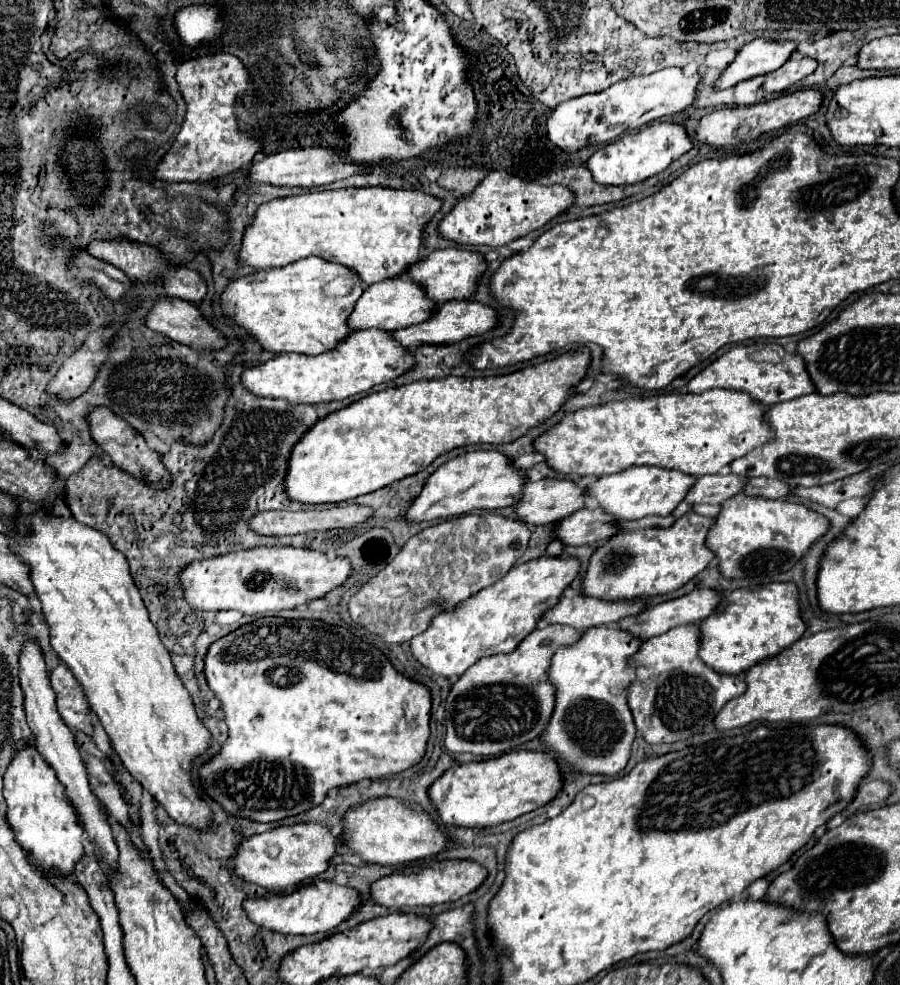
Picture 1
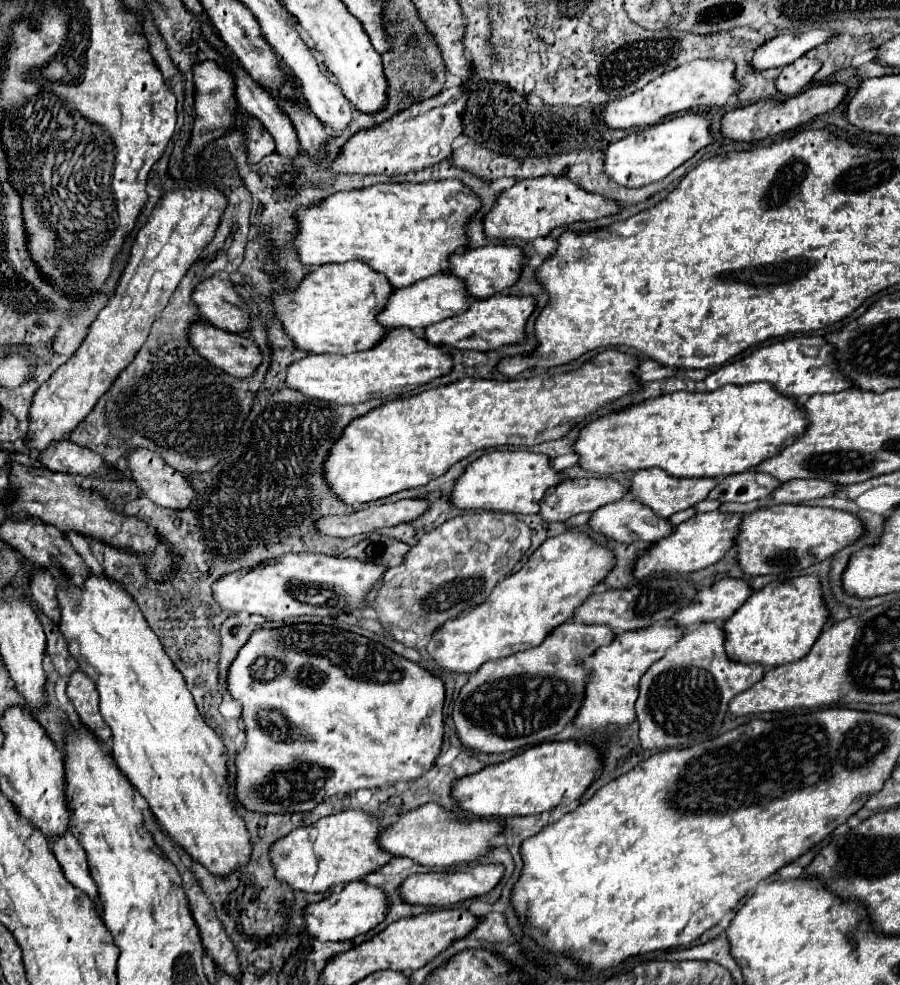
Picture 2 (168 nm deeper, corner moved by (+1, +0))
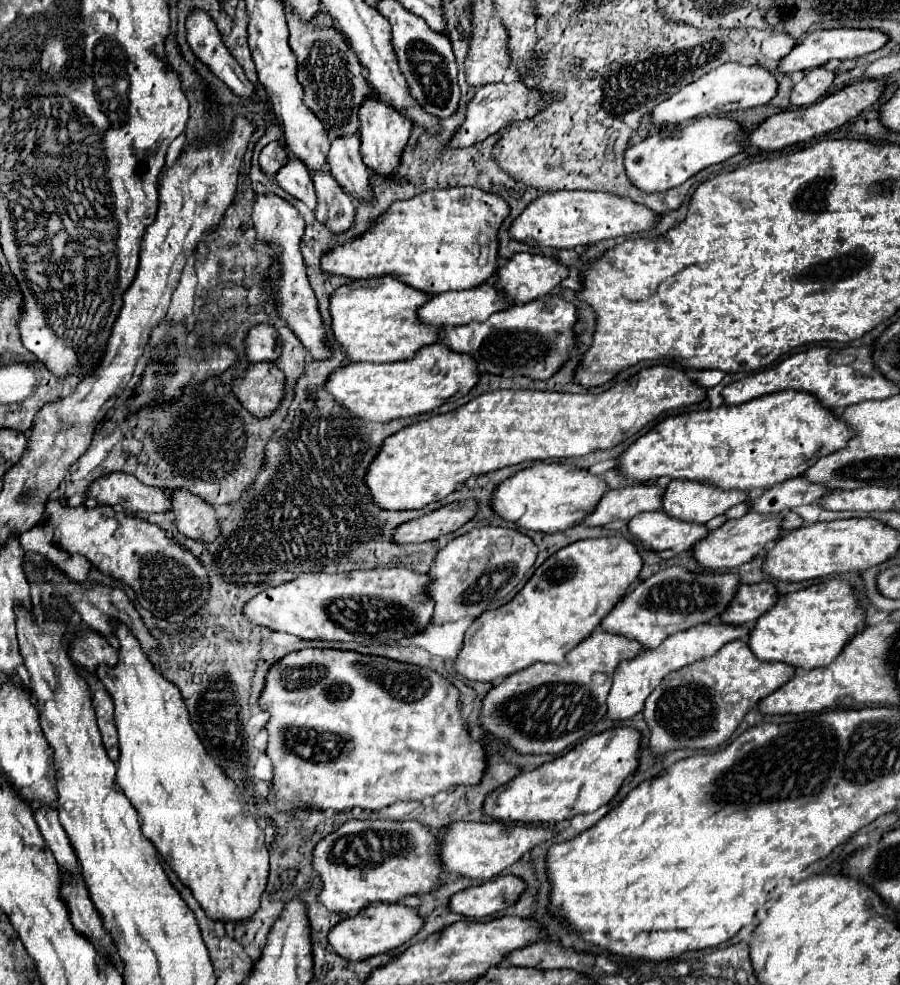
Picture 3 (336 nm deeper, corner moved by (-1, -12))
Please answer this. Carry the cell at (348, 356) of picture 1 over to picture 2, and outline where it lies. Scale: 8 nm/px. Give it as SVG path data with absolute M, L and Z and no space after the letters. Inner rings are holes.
M393 328L371 350L355 354L311 354L295 362L287 370L287 382L291 388L303 394L329 400L335 404L361 404L373 398L397 398L403 396L437 376L445 376L453 370L451 350L429 344L423 334L409 328Z

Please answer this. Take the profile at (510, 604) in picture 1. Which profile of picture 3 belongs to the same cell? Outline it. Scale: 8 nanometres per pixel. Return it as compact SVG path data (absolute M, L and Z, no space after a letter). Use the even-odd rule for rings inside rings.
M621 538L577 540L549 556L513 600L487 612L487 620L463 640L455 672L475 682L493 682L535 662L561 664L563 656L589 636L637 580L643 562L635 546Z

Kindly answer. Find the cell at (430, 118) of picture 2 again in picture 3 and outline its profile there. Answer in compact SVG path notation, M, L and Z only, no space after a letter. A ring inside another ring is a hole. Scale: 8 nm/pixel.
M515 80L511 84L505 82L497 82L497 84L485 84L481 88L477 88L475 96L467 102L467 114L463 124L455 130L455 134L451 136L447 148L465 148L465 146L473 146L475 142L485 140L487 136L499 132L501 128L505 128L511 120L523 120L523 118L531 118L539 112L539 102L537 102L537 90L529 90L523 82Z

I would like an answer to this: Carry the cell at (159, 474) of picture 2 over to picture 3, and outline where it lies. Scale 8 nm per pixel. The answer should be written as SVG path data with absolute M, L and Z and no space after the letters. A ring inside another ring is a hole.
M175 488L175 492L167 492L167 496L171 496L171 512L175 514L179 532L201 542L215 540L215 536L219 534L219 520L211 504L179 488Z

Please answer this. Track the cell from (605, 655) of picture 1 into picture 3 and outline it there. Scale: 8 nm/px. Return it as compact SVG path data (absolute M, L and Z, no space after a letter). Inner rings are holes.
M701 624L695 628L689 628L685 632L677 632L671 634L667 640L661 642L659 648L655 650L643 650L639 656L631 658L631 660L623 660L623 664L619 664L619 668L615 670L613 676L613 686L607 698L607 714L605 718L609 720L629 720L635 714L639 714L643 710L643 702L645 698L659 686L659 682L673 670L679 670L687 664L693 664L701 658L707 658L711 654L715 654L723 644L743 638L747 636L747 628L745 626L727 626L727 624Z

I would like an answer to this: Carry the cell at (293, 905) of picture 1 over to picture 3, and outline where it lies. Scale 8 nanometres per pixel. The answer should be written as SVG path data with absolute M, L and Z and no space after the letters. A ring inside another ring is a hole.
M369 904L363 912L353 912L345 920L335 924L335 928L331 928L327 938L329 938L329 946L341 958L363 960L405 944L411 936L417 934L421 924L423 920L419 918L415 908L403 904Z

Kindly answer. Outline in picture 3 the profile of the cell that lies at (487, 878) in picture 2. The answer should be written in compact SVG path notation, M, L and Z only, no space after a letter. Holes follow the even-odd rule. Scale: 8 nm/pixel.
M499 876L479 886L465 888L449 898L449 910L467 918L483 918L515 904L525 884L517 876Z

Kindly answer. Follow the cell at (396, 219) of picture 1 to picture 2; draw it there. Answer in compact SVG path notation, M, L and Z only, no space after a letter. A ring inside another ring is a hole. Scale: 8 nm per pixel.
M437 180L437 182L389 182L375 184L363 190L337 192L315 208L299 208L297 222L299 234L295 244L299 248L299 258L305 266L339 264L349 260L359 260L369 264L373 270L387 276L393 288L411 286L423 278L435 276L449 270L449 258L465 250L469 238L465 234L465 224L479 212L481 200L477 194L465 186L461 180Z

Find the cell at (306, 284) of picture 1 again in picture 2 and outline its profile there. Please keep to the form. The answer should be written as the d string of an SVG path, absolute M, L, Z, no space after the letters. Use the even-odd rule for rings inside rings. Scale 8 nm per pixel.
M323 264L307 274L297 292L273 294L273 310L301 350L311 354L351 354L377 346L389 332L387 326L377 322L377 314L391 294L389 280L367 264Z

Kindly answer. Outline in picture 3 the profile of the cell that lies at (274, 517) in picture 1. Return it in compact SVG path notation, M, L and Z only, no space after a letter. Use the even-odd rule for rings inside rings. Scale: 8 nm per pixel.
M461 500L461 502L447 504L421 518L403 522L399 528L395 528L391 540L395 540L397 544L435 540L443 534L449 534L461 528L467 520L473 518L475 510L477 510L475 500Z

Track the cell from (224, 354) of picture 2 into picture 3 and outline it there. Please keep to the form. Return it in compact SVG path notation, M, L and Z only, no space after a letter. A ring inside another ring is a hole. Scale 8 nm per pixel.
M271 362L249 364L245 378L233 380L233 394L255 416L271 414L283 396L285 374Z

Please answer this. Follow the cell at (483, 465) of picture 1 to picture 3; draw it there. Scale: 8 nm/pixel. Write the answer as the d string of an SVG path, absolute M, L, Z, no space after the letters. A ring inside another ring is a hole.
M537 462L499 482L491 494L489 504L499 518L513 522L519 528L553 534L579 524L587 514L591 514L593 506L605 490L605 482L583 468L577 468L573 464Z

